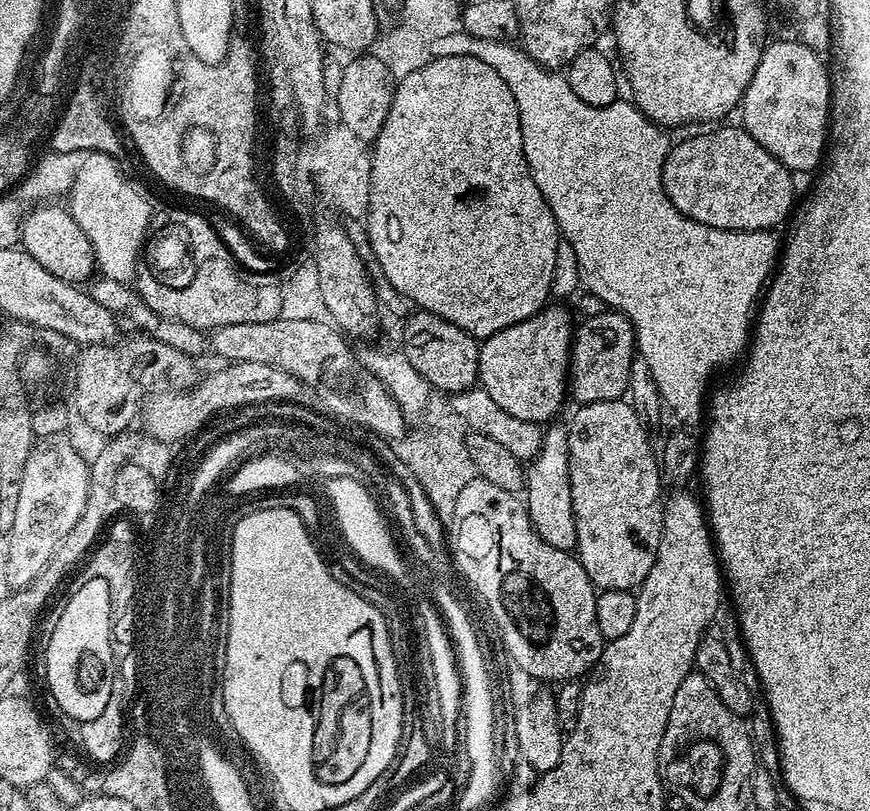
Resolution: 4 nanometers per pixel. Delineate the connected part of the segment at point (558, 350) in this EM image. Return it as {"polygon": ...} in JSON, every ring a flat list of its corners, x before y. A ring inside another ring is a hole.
{"polygon":[[545,306,545,307,541,308,540,311,537,312,536,315,530,317,529,320,523,320,522,322,518,322,514,326,510,326,506,330,502,330,498,334,494,334,493,336,489,336,489,337,487,337,487,339,485,339,483,341,483,343,480,344,480,375,478,377,479,387,484,388,486,390,486,394,490,394,490,398,494,398,494,402,498,402,498,406,502,406,502,410,506,410,506,414,510,414,514,418,522,418,526,422,534,422,535,424,539,424,539,425,543,425,545,423,544,420,548,420,547,422,552,422,552,421,555,421,557,419,557,417,559,417,556,415,559,414,560,407,562,407,564,404,564,396,565,396,565,400,566,400,566,393,569,391,569,388,570,388,570,361,572,358,572,340,574,337,574,320,573,320,573,324,572,324,572,316,570,313,567,312,566,309,564,309,564,308,552,308,552,307,553,306]]}

